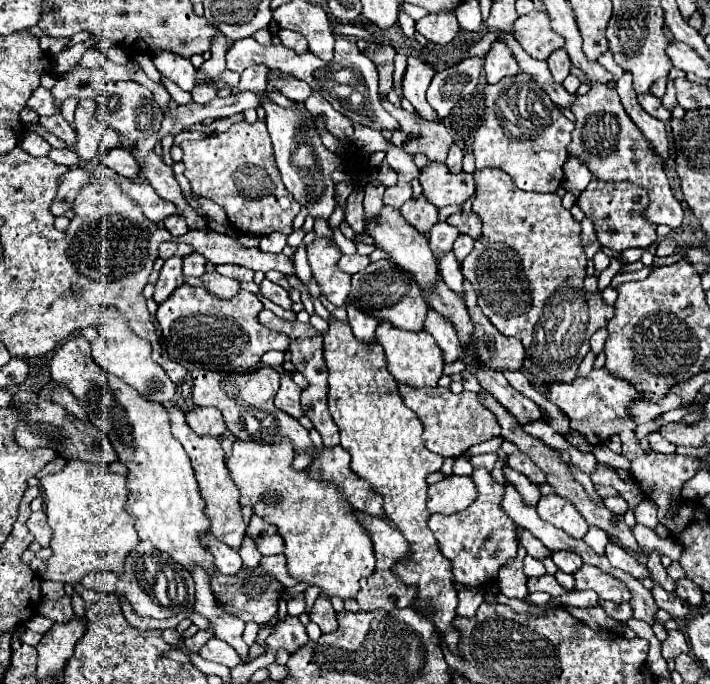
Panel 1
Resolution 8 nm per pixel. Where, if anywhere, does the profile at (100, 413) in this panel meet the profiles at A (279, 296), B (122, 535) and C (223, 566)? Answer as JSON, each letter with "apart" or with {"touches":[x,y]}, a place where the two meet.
{"A":"apart","B":{"touches":[127,512]},"C":{"touches":[210,551]}}

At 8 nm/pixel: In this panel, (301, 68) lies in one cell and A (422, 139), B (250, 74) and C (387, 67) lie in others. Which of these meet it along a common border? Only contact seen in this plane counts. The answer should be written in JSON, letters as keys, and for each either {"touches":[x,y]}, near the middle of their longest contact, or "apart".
{"A":{"touches":[390,114]},"B":{"touches":[256,64]},"C":{"touches":[364,54]}}

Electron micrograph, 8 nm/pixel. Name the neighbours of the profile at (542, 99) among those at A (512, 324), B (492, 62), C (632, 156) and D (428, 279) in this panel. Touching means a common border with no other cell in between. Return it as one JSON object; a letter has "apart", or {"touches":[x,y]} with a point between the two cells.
{"A":{"touches":[513,180]},"B":{"touches":[504,78]},"C":{"touches":[569,141]},"D":"apart"}

